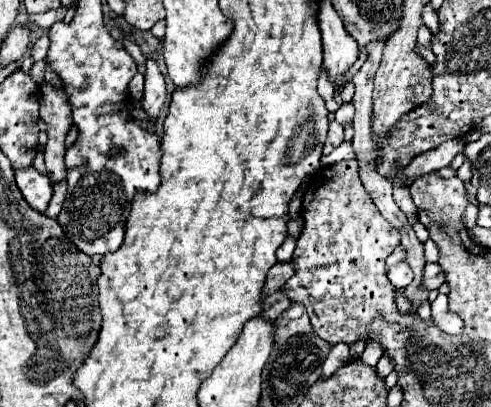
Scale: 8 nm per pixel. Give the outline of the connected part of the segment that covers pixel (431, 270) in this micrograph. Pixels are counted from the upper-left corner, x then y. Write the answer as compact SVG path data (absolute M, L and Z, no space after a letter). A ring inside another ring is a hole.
M427 263L423 269L423 289L439 289L445 283L445 273L439 263Z

